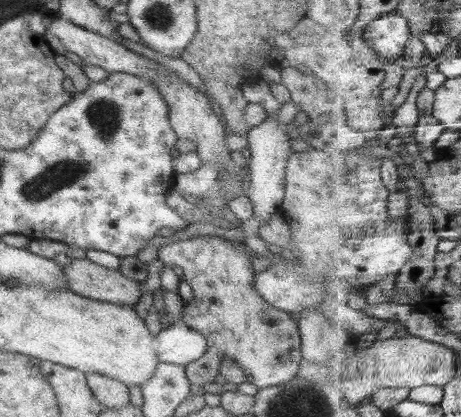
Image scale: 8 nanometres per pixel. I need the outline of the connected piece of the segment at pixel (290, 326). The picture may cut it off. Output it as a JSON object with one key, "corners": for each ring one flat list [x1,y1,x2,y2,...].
{"corners":[[205,235,184,240,176,237,171,244,163,245,158,251,157,259,161,260,163,265,167,267,177,265,182,269,182,278,193,293,193,298,188,304,181,304,178,319,181,319,181,322,187,324,191,329,201,333,206,339,205,353,199,359,184,366,186,378,192,385,203,387,205,383,213,382,224,358,235,361,245,373,245,382,253,383,258,389,287,383,297,375,299,360,301,360,297,321,292,319,287,311,266,305,252,289,255,272,251,267,251,259,249,259,247,250,251,249,245,243,241,243,241,247,233,245,233,241,227,239,227,235,224,237]]}

